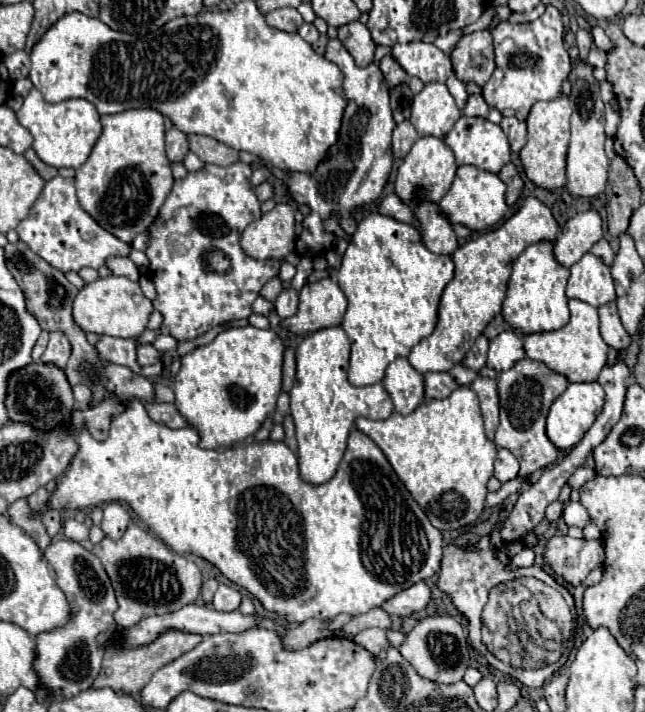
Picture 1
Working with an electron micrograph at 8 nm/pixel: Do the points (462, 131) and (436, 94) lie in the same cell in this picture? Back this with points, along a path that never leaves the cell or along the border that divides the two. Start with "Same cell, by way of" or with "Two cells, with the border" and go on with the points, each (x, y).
Two cells, with the border (444, 139), (444, 137), (453, 129), (453, 126), (455, 126), (457, 120), (459, 120), (459, 118), (462, 115)

